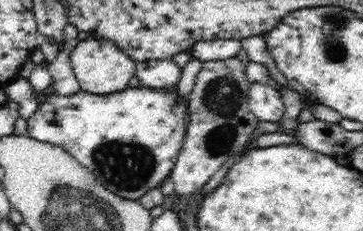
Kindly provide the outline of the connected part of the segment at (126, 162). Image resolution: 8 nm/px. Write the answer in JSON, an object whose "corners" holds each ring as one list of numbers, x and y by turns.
{"corners":[[142,83,102,96,52,94,26,120,26,135,62,147,107,190,135,201,169,179,184,142,189,101,189,95,178,93,177,86,154,89]]}

